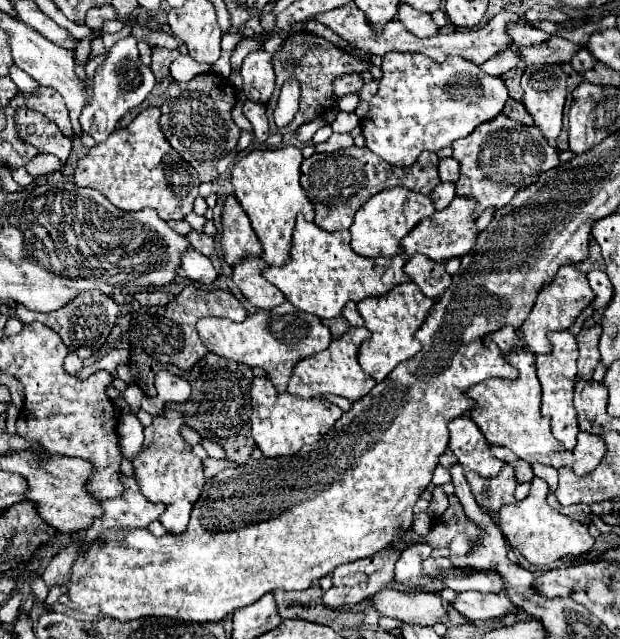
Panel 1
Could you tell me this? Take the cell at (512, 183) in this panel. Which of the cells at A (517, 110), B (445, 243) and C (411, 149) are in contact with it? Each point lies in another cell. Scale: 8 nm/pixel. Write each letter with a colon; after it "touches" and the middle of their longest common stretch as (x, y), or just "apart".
A: touches (516, 120)
B: touches (473, 201)
C: touches (476, 127)

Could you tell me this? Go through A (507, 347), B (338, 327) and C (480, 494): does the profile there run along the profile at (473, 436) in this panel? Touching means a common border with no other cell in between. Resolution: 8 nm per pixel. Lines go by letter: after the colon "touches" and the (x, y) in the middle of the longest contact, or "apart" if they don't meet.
A: touches (478, 428)
B: apart
C: touches (486, 477)

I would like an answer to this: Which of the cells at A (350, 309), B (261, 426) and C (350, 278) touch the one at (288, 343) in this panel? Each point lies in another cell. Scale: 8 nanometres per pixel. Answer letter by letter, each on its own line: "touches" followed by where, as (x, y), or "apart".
A: apart
B: touches (274, 385)
C: touches (303, 310)

